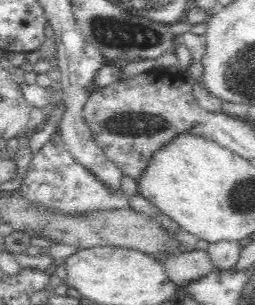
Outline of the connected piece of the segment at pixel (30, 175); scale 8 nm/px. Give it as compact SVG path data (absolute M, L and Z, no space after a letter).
M58 133L52 135L52 138L46 142L46 146L38 154L34 154L28 168L24 184L19 189L32 202L42 202L50 205L50 208L58 208L68 212L125 208L125 204L130 203L132 210L142 213L144 216L154 219L155 216L160 214L159 208L142 196L142 194L132 198L132 202L127 202L127 198L124 198L121 192L118 192L118 194L108 193L82 164L78 164L75 161L70 151L66 150L63 140Z

